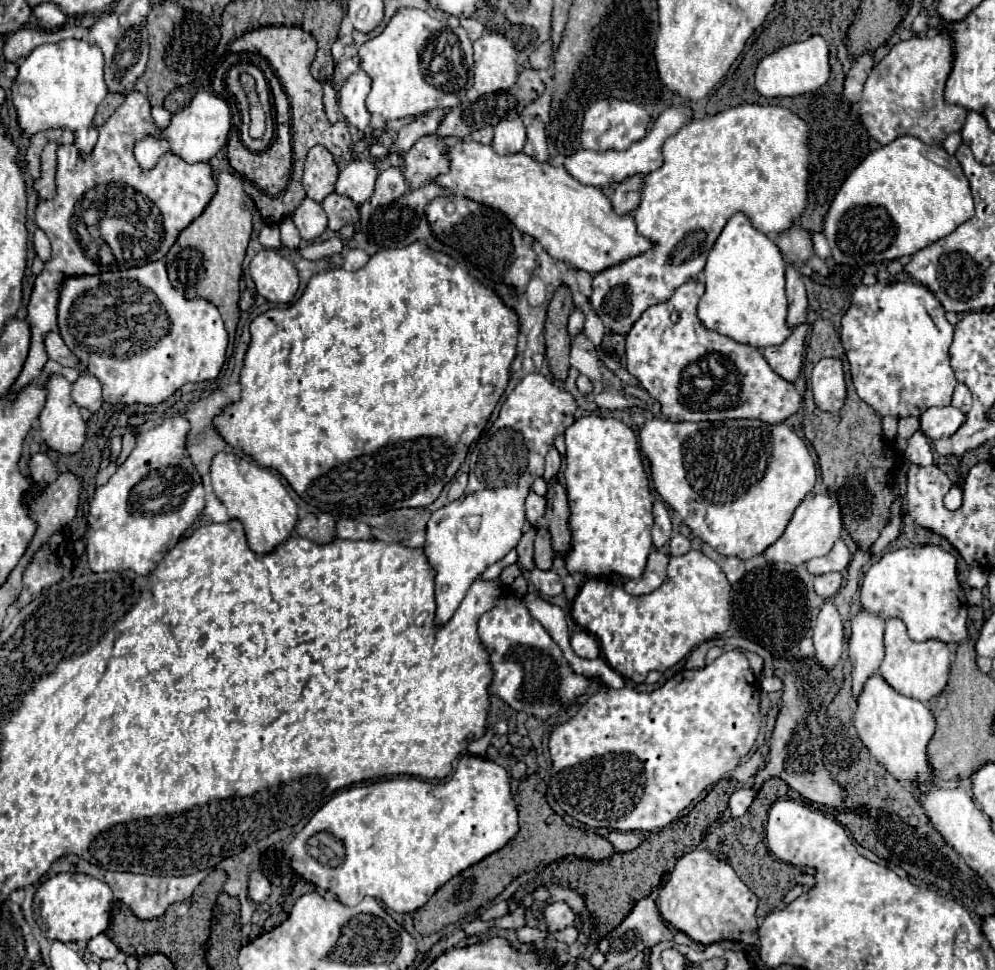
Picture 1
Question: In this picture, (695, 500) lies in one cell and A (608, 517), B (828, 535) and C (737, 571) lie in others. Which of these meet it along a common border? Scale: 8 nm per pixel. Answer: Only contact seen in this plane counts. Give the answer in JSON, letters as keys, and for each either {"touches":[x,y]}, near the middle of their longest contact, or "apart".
{"A":{"touches":[639,446]},"B":{"touches":[786,524]},"C":{"touches":[721,553]}}

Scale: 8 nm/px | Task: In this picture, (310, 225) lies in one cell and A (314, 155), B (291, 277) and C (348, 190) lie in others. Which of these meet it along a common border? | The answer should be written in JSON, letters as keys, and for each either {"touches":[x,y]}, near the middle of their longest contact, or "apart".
{"A":{"touches":[313,199]},"B":"apart","C":"apart"}

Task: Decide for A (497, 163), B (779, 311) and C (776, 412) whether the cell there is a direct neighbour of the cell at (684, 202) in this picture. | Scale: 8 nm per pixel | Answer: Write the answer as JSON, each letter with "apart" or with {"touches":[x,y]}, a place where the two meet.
{"A":{"touches":[635,255]},"B":{"touches":[724,226]},"C":{"touches":[659,303]}}

